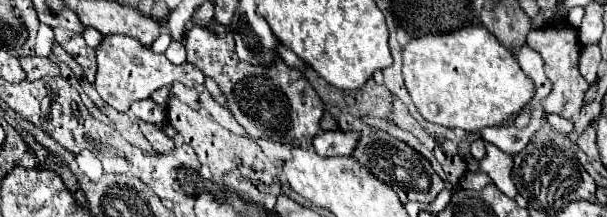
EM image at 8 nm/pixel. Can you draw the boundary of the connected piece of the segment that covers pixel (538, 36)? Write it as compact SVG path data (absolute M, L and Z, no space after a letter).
M555 22L549 26L543 26L541 30L531 30L527 36L527 46L531 46L533 50L537 50L543 56L545 62L545 74L551 80L551 94L547 98L543 98L543 110L547 114L559 114L563 118L573 118L579 114L581 106L583 106L583 96L589 88L589 84L585 82L585 78L579 74L577 62L579 62L579 38L577 38L577 30L567 24L567 22Z

